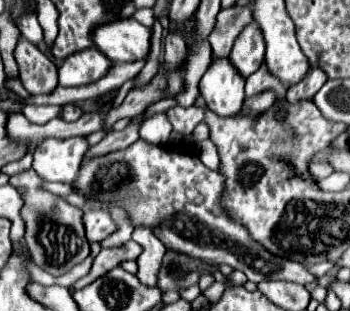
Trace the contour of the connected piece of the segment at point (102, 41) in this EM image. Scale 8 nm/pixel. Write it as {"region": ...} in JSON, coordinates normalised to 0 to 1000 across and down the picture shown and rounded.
{"region":[[[326,61],[269,87],[263,125],[314,196],[389,196],[417,190],[429,164],[429,93],[389,61]]]}

